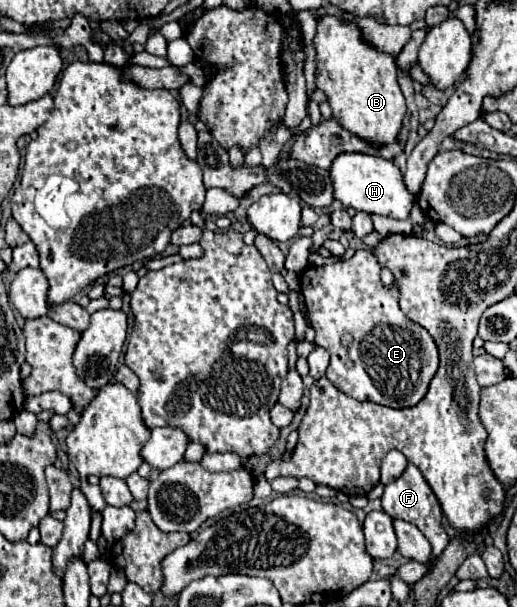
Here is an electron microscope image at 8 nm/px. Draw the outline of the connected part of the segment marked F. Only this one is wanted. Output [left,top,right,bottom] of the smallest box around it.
[382,463,450,557]

